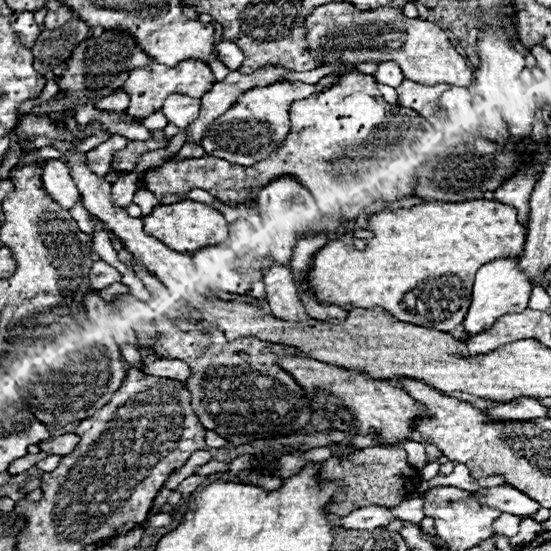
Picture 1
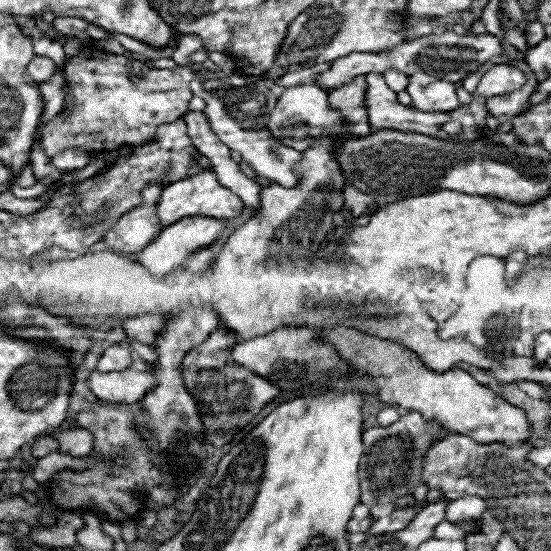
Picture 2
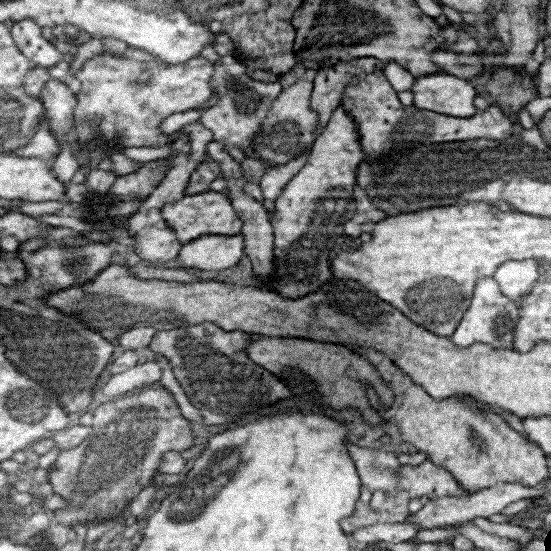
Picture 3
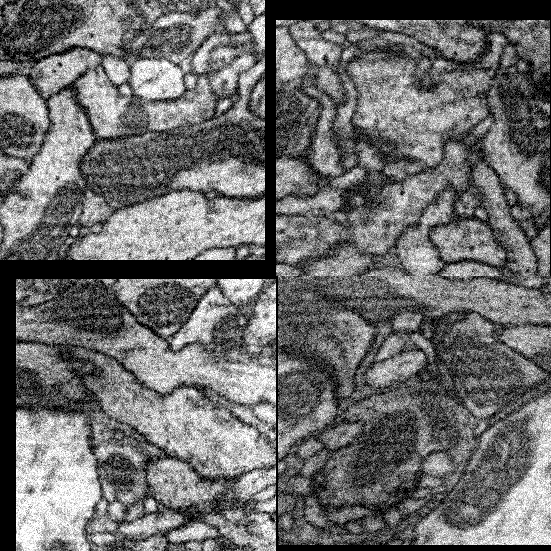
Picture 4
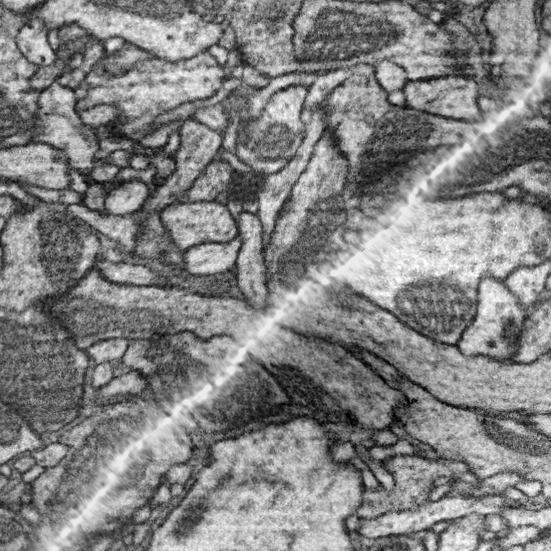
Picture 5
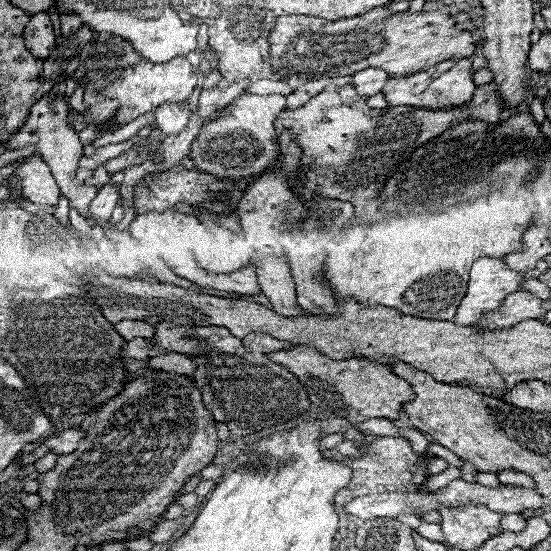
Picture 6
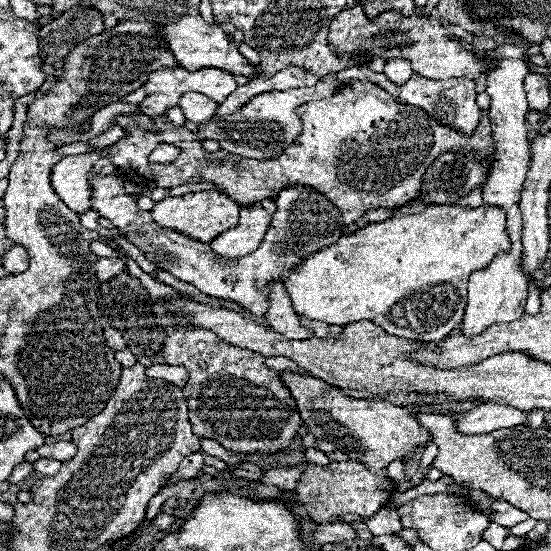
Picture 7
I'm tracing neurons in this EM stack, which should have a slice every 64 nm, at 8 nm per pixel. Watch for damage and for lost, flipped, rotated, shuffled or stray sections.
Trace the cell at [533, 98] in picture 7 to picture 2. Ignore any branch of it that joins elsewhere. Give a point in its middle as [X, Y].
[546, 58]

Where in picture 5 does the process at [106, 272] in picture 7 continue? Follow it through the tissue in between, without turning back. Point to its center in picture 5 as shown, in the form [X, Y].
[127, 274]

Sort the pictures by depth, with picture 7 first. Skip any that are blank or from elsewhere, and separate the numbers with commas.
7, 1, 6, 5, 3, 4, 2

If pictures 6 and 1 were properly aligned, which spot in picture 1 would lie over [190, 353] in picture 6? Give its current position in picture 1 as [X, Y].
[179, 360]

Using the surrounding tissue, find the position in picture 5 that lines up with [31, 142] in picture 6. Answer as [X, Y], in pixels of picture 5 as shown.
[40, 135]

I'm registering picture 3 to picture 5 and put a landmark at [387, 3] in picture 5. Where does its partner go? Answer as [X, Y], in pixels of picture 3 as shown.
[392, 0]

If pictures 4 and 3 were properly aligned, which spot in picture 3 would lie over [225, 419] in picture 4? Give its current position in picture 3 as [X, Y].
[493, 423]

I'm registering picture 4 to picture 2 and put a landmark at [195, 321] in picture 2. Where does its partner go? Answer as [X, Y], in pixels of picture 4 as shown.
[452, 309]

